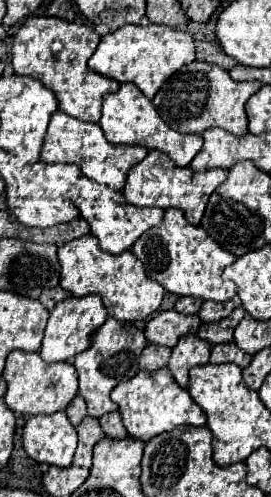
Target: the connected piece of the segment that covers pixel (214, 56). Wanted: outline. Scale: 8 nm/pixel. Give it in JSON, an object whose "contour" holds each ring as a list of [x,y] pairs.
{"contour":[[[207,41],[197,43],[197,57],[195,59],[205,61],[205,63],[215,63],[215,65],[223,67],[225,71],[229,71],[229,69],[233,69],[237,65],[237,61],[233,57],[223,53],[219,43],[207,43]]]}

